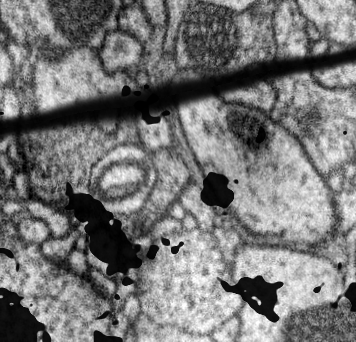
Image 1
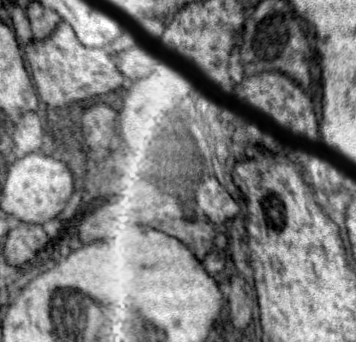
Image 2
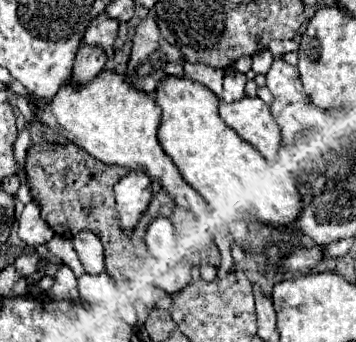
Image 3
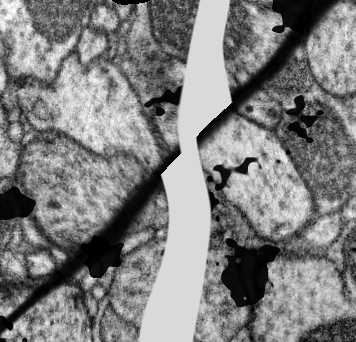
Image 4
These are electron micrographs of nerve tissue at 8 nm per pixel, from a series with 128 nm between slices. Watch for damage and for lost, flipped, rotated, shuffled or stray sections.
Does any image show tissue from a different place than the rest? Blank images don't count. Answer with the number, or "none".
2

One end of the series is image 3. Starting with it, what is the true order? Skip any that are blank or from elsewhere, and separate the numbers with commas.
3, 4, 1

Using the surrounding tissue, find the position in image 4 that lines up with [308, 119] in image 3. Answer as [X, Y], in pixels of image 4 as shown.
[312, 101]

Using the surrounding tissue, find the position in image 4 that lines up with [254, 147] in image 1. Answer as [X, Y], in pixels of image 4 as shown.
[259, 150]

